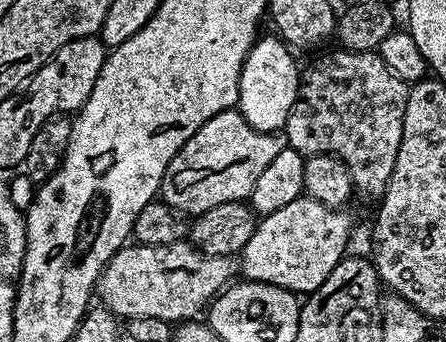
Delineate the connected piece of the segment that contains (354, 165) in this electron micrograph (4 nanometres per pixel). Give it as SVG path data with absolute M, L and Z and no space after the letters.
M335 48L332 54L317 59L308 70L306 67L302 71L297 88L297 100L289 112L289 120L285 127L288 147L304 156L337 156L345 164L345 168L349 168L349 176L358 193L363 193L367 198L375 198L374 200L382 199L393 176L397 148L401 148L408 89L408 83L393 76L393 72L385 68L385 60L381 60L378 53Z

